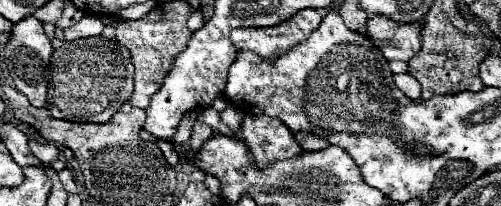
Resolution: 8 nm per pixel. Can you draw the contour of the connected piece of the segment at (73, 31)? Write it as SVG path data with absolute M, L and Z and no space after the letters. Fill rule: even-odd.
M84 16L78 24L70 26L64 30L64 38L66 40L74 40L74 38L86 38L86 36L98 36L104 30L104 22L94 18L94 16Z

